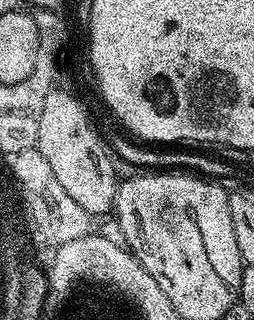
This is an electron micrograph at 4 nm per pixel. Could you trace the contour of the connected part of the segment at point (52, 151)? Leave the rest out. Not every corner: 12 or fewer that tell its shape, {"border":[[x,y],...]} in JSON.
{"border":[[53,88],[37,155],[89,216],[118,179],[83,104]]}

